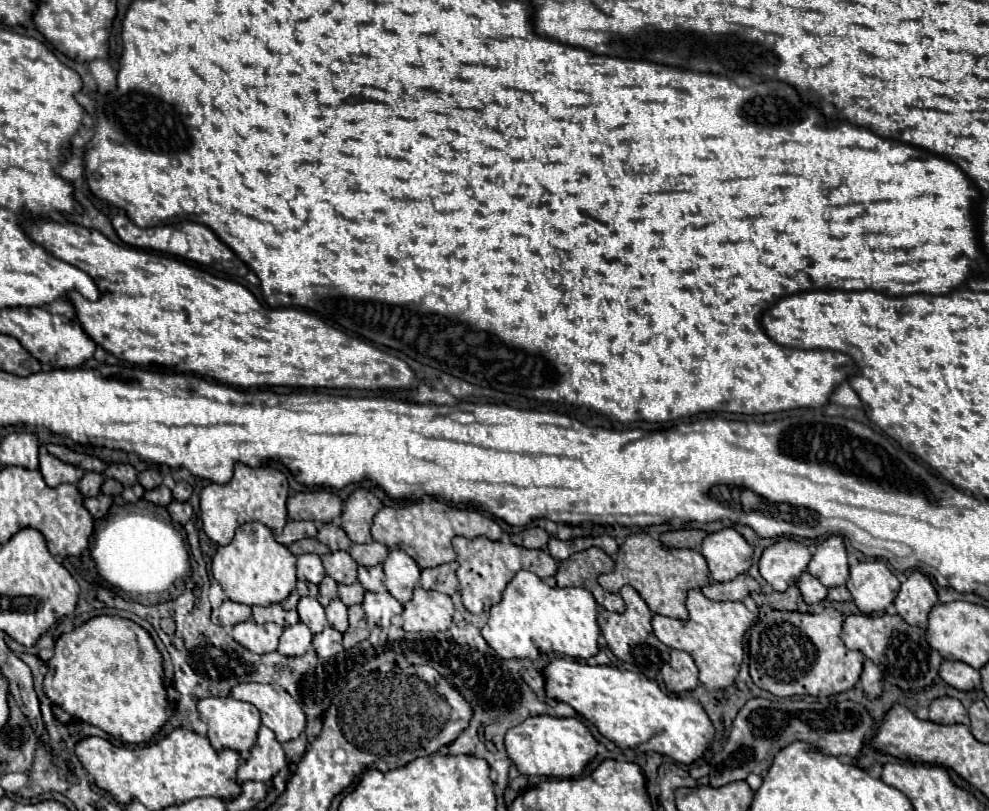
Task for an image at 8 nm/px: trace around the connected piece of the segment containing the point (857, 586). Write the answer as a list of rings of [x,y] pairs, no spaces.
[[[882,560],[858,562],[846,582],[856,606],[864,614],[880,614],[894,602],[900,582]]]

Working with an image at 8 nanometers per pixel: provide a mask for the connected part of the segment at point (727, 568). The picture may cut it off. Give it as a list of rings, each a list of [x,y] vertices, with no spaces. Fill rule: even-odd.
[[[722,528],[704,538],[700,554],[706,558],[716,582],[730,582],[738,574],[748,572],[754,550],[738,530]]]

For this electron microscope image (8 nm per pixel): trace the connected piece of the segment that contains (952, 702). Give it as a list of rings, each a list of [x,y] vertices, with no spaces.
[[[936,698],[930,704],[930,720],[936,724],[968,724],[968,712],[956,698]]]

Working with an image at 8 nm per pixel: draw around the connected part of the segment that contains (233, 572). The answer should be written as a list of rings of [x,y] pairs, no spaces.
[[[262,522],[242,524],[230,544],[220,546],[212,558],[212,576],[226,596],[248,606],[268,606],[282,602],[296,586],[296,556],[274,540],[272,530]]]

